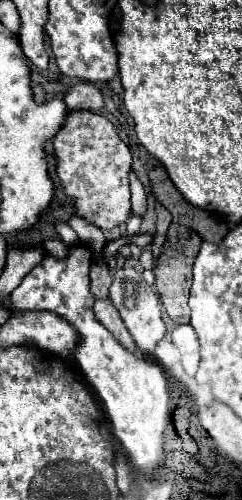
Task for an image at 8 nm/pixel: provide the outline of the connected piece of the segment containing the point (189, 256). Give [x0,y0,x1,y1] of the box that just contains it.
[155,224,201,324]

